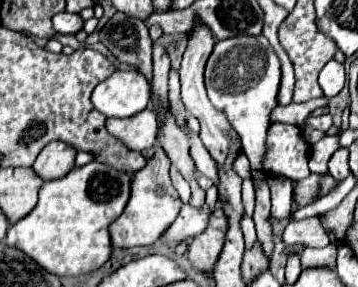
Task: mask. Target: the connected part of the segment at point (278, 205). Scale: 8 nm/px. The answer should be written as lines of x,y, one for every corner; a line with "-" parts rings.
268,178
272,192
272,218
284,220
292,212
292,180
288,178

